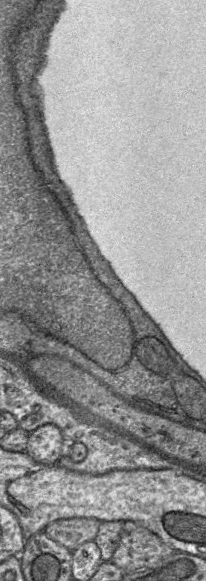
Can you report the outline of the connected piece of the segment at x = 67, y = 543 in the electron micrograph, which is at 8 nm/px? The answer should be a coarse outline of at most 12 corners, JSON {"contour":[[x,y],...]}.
{"contour":[[59,519],[43,531],[73,551],[94,541],[102,522]]}

